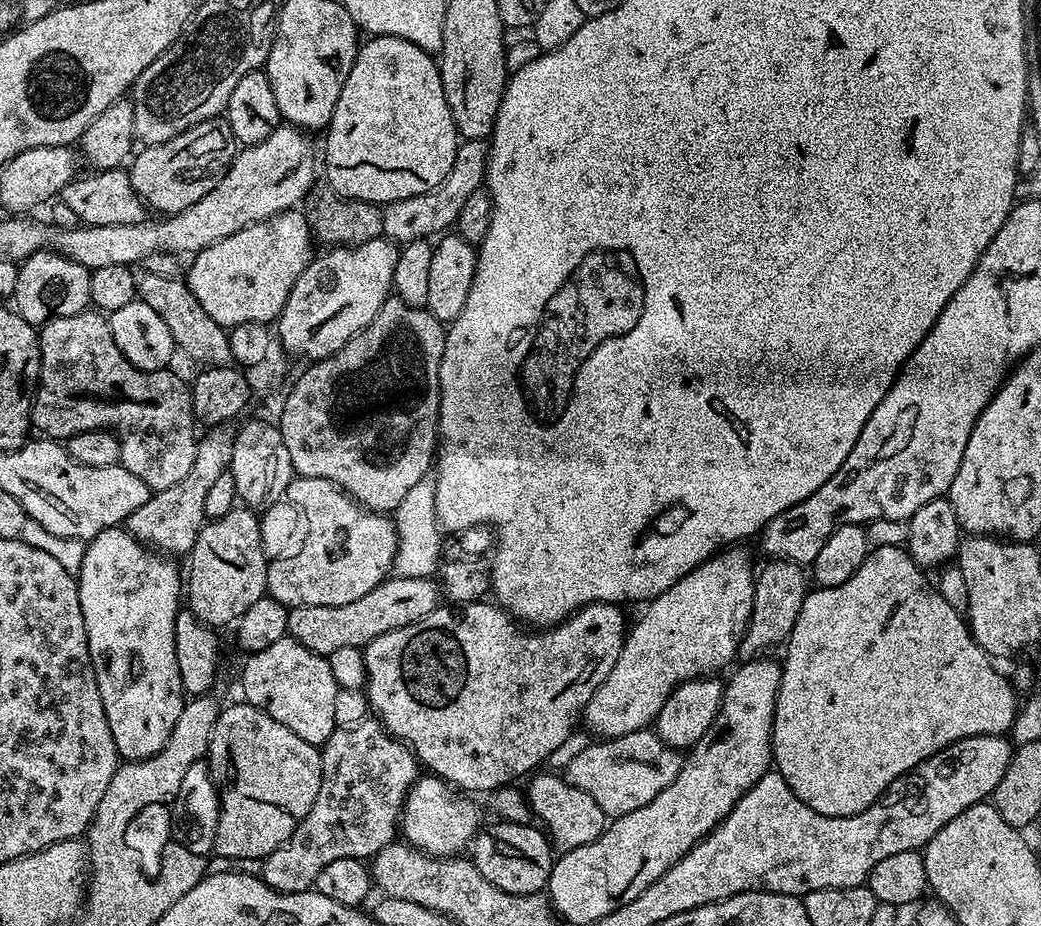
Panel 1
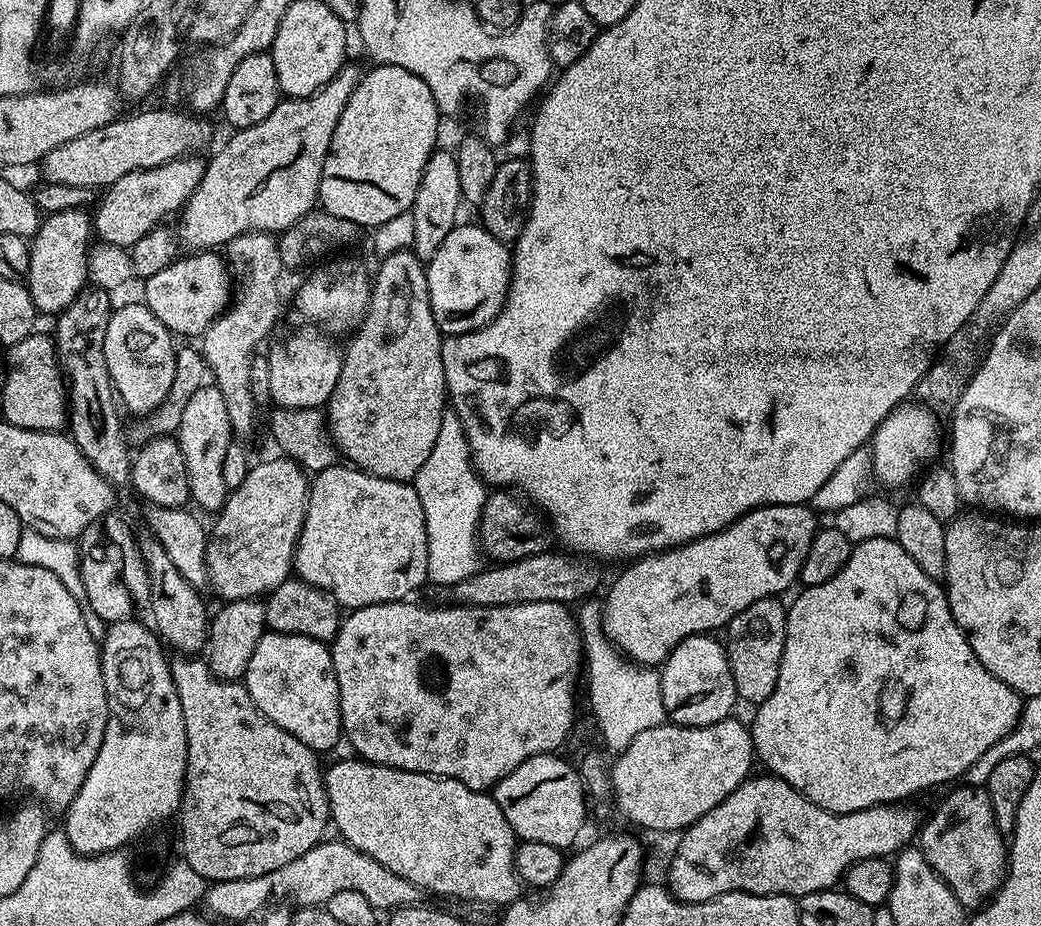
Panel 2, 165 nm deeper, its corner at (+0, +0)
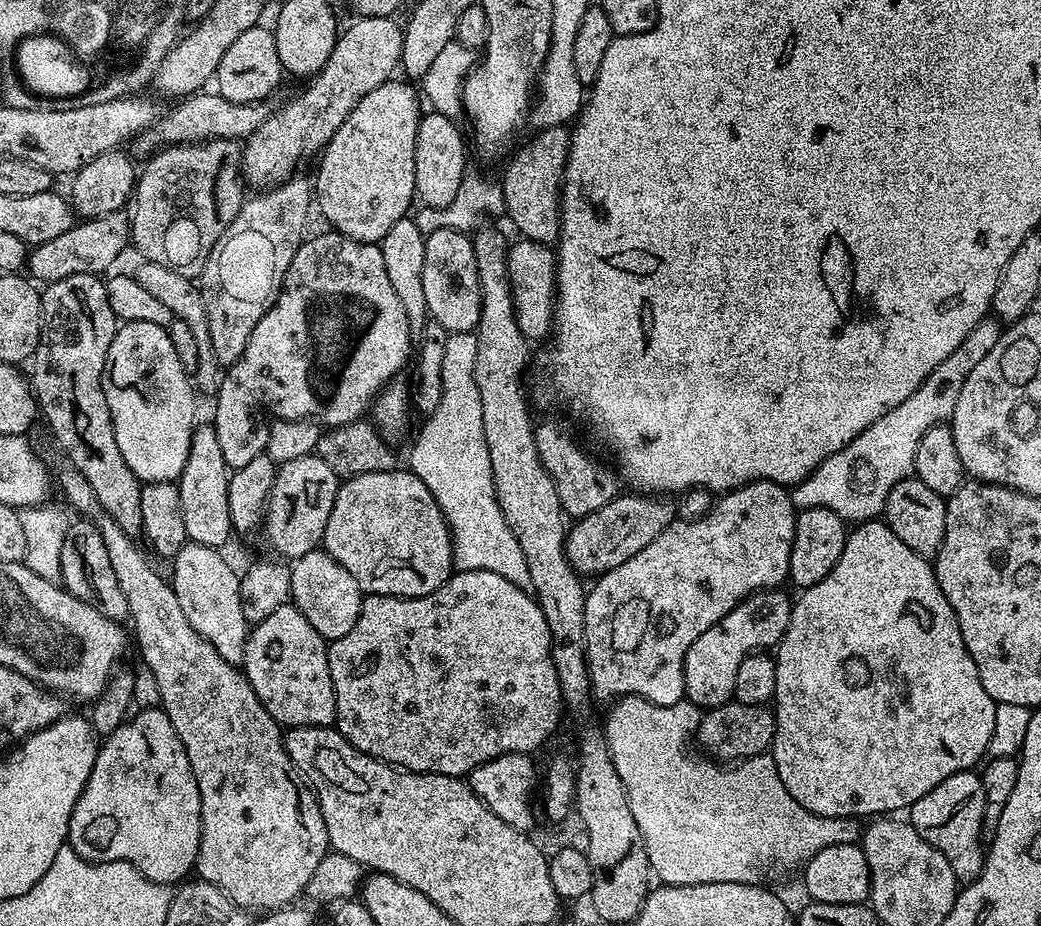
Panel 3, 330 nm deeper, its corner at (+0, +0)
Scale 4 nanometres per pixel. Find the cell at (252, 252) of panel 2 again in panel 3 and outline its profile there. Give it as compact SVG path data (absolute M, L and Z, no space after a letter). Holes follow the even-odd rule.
M301 174L293 175L291 178L284 181L282 184L276 185L275 188L269 188L261 191L253 198L245 199L244 205L236 213L234 222L230 222L230 226L225 232L218 238L218 242L214 242L214 250L210 250L210 258L206 262L206 266L200 271L198 277L199 290L202 296L202 302L205 303L206 321L209 322L210 341L213 343L213 354L216 356L216 360L220 366L231 366L235 364L236 360L242 354L242 350L246 350L246 342L250 338L250 334L254 330L254 326L258 326L258 322L262 322L262 318L266 313L272 309L276 304L278 294L284 289L284 275L286 270L290 266L290 262L294 258L294 254L300 248L300 245L304 243L306 239L306 233L304 233L304 227L308 224L308 211L313 211L314 208L314 184L311 179L308 180Z

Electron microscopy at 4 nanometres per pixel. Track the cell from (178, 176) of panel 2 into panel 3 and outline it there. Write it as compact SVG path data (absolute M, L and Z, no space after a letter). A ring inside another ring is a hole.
M123 211L111 212L105 216L97 216L95 218L85 219L83 222L73 223L70 230L66 230L66 234L58 234L58 238L50 238L50 242L35 245L31 249L26 265L27 271L30 273L31 279L41 282L45 285L58 282L62 278L70 278L74 274L104 274L109 271L108 267L119 258L124 252L124 247L130 244L130 220Z

